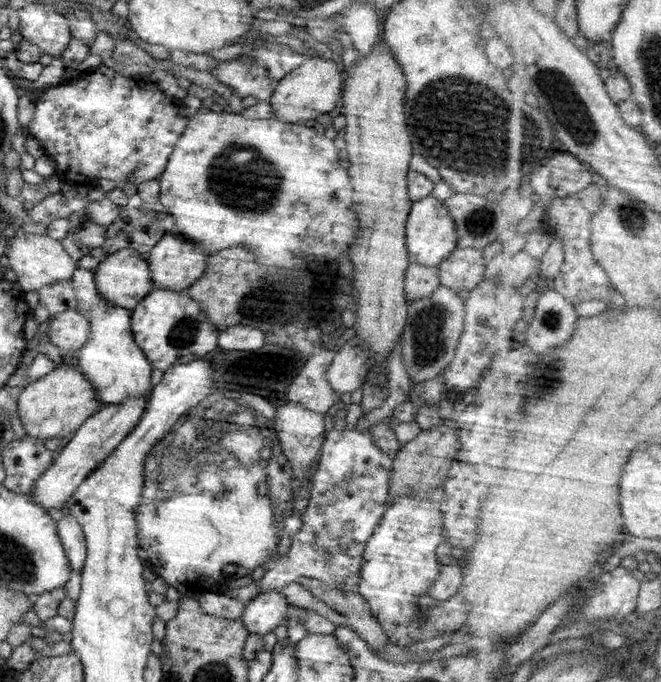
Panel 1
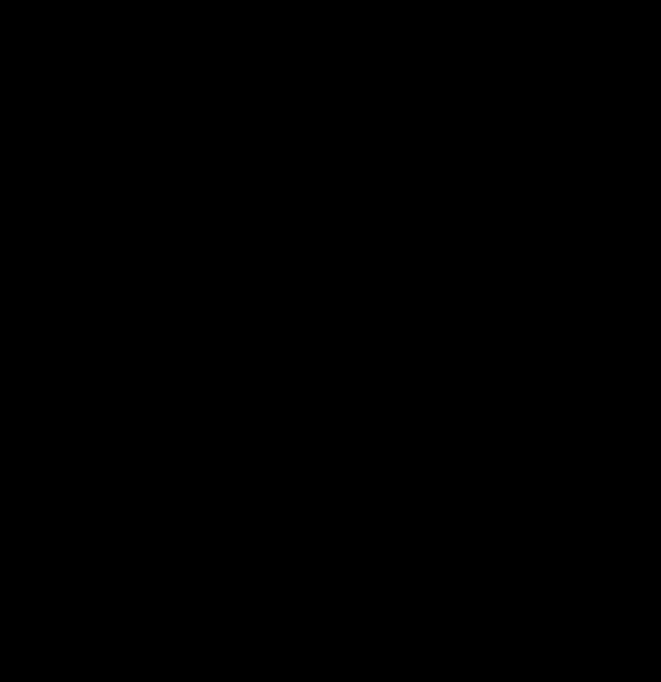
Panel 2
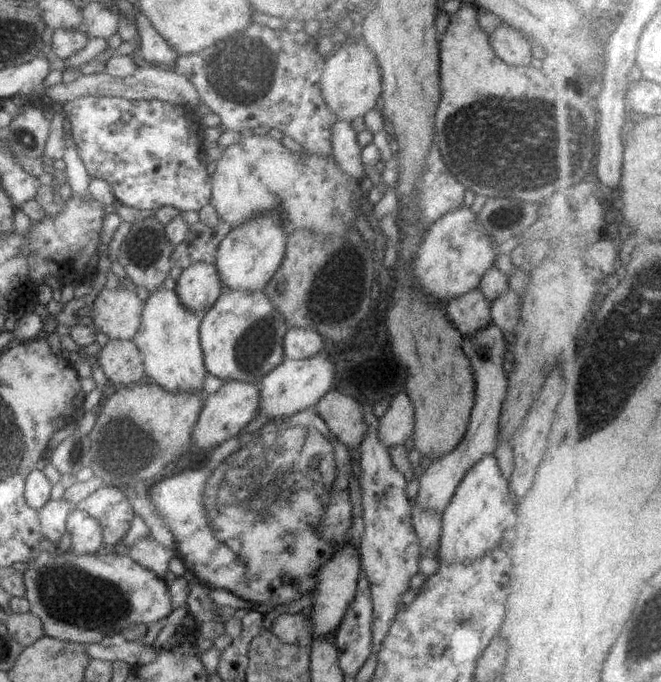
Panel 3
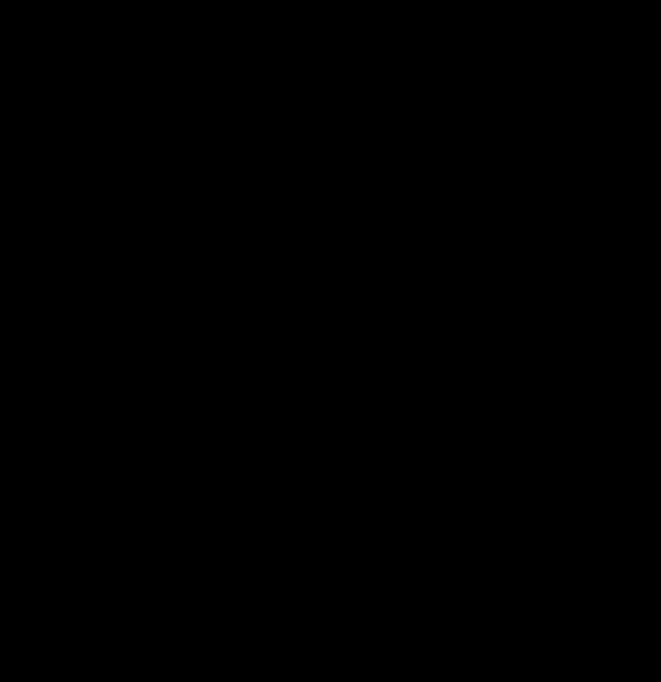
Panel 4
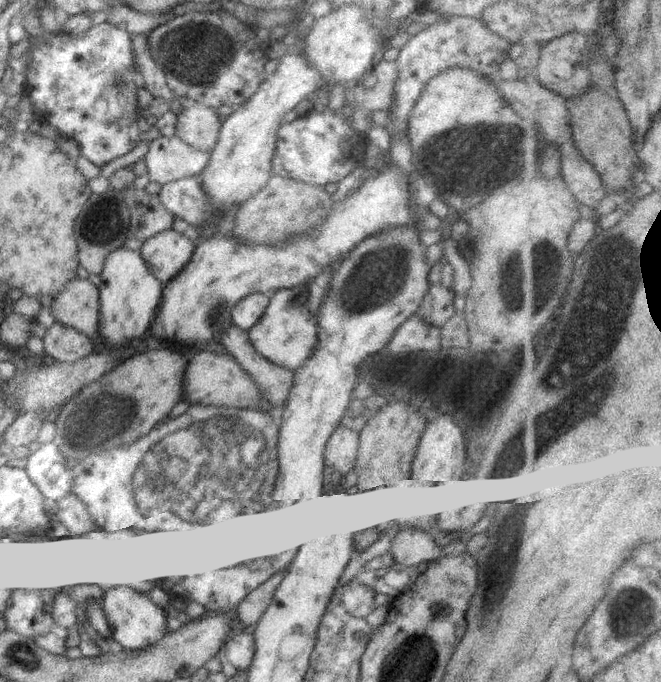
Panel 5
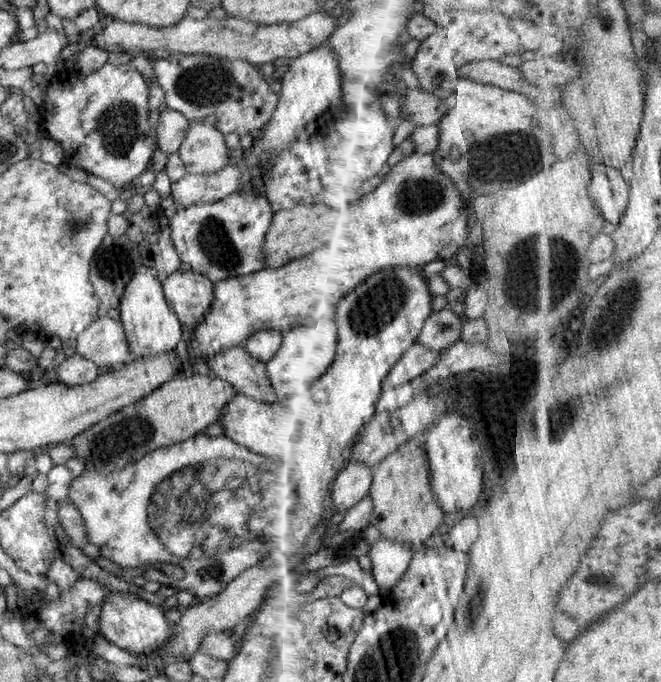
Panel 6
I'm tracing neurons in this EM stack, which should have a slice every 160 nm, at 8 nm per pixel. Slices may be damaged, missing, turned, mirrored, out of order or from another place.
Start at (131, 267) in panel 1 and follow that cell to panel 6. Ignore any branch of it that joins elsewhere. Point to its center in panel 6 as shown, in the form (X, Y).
(189, 296)

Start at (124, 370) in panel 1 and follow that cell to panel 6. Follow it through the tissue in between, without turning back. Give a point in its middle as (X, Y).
(150, 328)

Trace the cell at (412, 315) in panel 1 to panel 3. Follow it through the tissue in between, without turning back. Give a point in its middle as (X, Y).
(486, 349)

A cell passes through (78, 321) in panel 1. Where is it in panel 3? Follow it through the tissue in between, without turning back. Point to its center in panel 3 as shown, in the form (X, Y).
(120, 360)

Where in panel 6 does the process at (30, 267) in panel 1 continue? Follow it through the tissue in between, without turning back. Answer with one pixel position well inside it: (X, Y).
(104, 343)

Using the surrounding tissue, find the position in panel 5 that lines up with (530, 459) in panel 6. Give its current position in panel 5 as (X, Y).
(515, 469)

